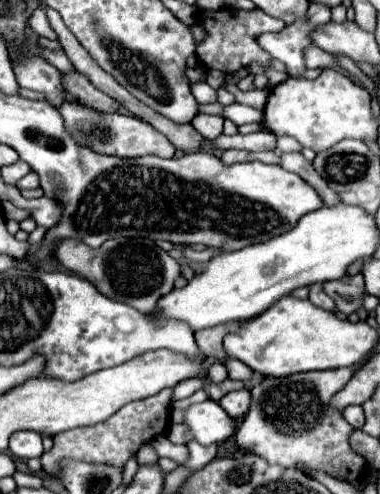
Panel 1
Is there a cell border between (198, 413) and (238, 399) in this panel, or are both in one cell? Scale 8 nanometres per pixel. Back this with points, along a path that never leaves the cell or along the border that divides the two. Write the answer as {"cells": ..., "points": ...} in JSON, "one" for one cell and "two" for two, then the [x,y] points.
{"cells":"two","points":[[219,401],[219,404],[223,407],[223,410],[225,410],[225,412],[227,412],[227,414],[231,418],[239,420]]}

